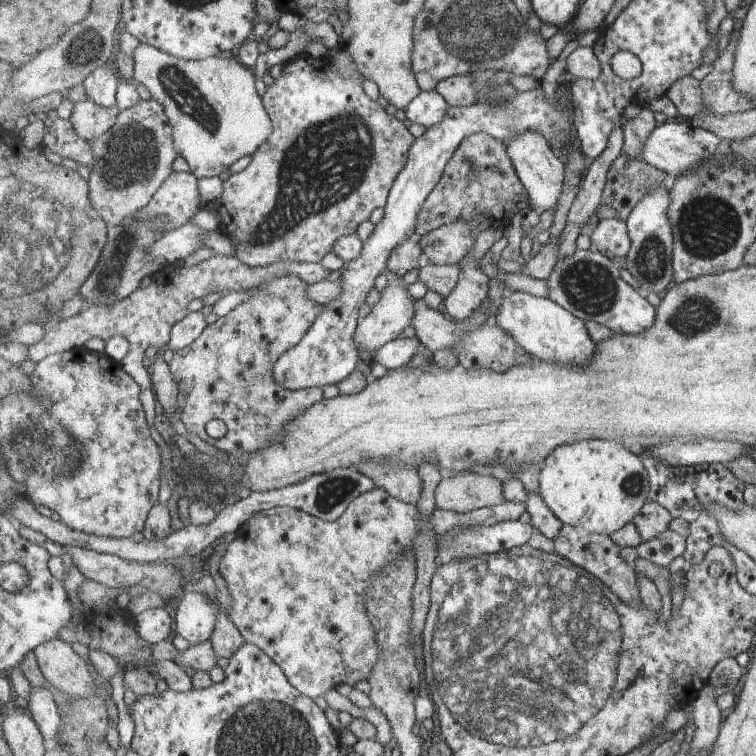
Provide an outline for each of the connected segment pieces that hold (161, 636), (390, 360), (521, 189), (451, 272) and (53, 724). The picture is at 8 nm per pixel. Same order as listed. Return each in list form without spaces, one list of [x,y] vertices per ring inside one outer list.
[[[162,607],[145,610],[134,618],[138,634],[151,646],[164,642],[173,634],[173,618]]]
[[[416,335],[412,338],[397,338],[392,342],[383,344],[373,354],[373,361],[381,364],[387,371],[399,370],[413,360],[413,356],[419,352],[421,346],[422,343]]]
[[[479,132],[465,138],[447,164],[444,177],[417,216],[416,233],[429,234],[442,225],[455,223],[461,216],[465,221],[474,220],[482,225],[501,222],[509,226],[512,215],[523,214],[529,208],[528,191],[517,175],[508,144]]]
[[[435,264],[425,265],[421,269],[419,281],[428,289],[442,295],[443,298],[449,297],[457,288],[459,280],[463,274],[463,264]]]
[[[42,686],[41,688],[33,687],[31,689],[29,711],[40,727],[44,740],[58,740],[62,717],[57,704],[55,704],[53,692],[49,688]]]

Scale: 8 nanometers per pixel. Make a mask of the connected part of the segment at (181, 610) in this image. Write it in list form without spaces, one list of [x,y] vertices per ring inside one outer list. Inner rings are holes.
[[[188,591],[179,601],[175,616],[177,635],[190,645],[210,641],[217,629],[217,603],[209,595],[195,591]]]

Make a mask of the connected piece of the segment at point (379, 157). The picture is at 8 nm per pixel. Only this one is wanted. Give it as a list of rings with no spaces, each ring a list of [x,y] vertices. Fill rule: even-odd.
[[[302,53],[298,58],[283,66],[284,69],[280,77],[275,79],[271,85],[266,88],[262,96],[264,106],[267,108],[269,116],[273,120],[273,134],[260,147],[260,150],[253,156],[249,165],[239,173],[231,175],[223,184],[223,196],[214,204],[208,205],[208,209],[218,215],[217,226],[222,233],[231,238],[236,249],[236,256],[241,262],[251,267],[267,266],[283,260],[293,260],[293,262],[313,262],[318,264],[333,251],[337,242],[342,237],[356,235],[359,226],[368,222],[371,214],[382,207],[388,206],[388,198],[392,187],[394,186],[399,174],[409,161],[411,146],[415,144],[415,136],[408,132],[407,126],[397,120],[395,116],[387,112],[386,108],[379,106],[379,102],[371,100],[367,92],[363,90],[363,77],[358,73],[355,78],[343,78],[337,70],[337,66],[332,66],[331,62],[325,57],[313,58],[306,53]]]

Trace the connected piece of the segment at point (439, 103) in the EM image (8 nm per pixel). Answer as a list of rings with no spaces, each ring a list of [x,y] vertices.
[[[433,90],[422,91],[405,112],[409,121],[427,128],[443,122],[450,108],[448,101]]]

